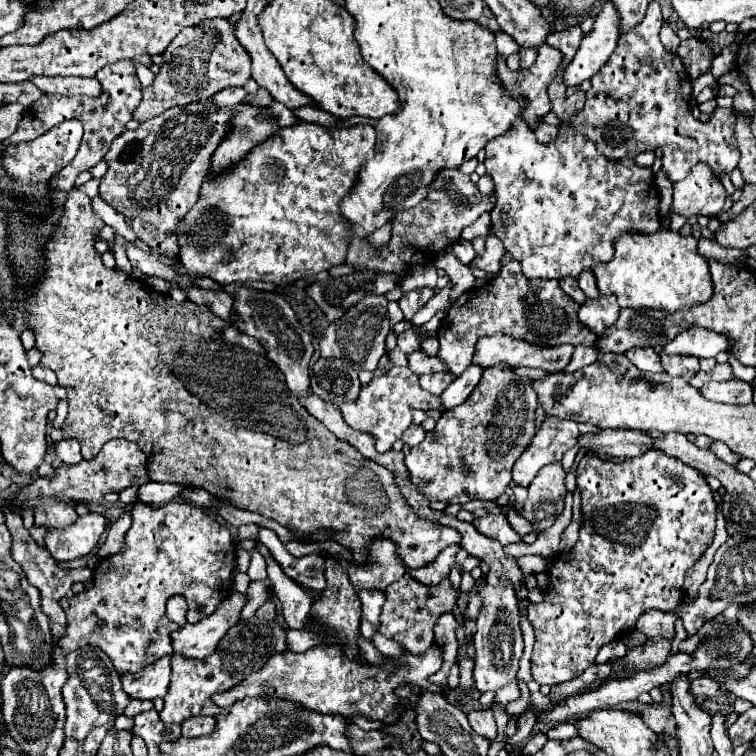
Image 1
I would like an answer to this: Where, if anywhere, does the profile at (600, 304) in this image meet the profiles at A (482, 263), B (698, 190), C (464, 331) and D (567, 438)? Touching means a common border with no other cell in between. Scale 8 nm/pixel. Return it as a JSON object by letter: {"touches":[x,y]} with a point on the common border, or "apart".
{"A":"apart","B":"apart","C":{"touches":[585,325]},"D":"apart"}

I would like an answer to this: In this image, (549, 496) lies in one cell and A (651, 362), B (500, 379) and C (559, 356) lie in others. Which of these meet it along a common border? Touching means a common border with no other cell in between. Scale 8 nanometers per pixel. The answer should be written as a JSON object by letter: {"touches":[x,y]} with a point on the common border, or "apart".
{"A":"apart","B":"apart","C":"apart"}

